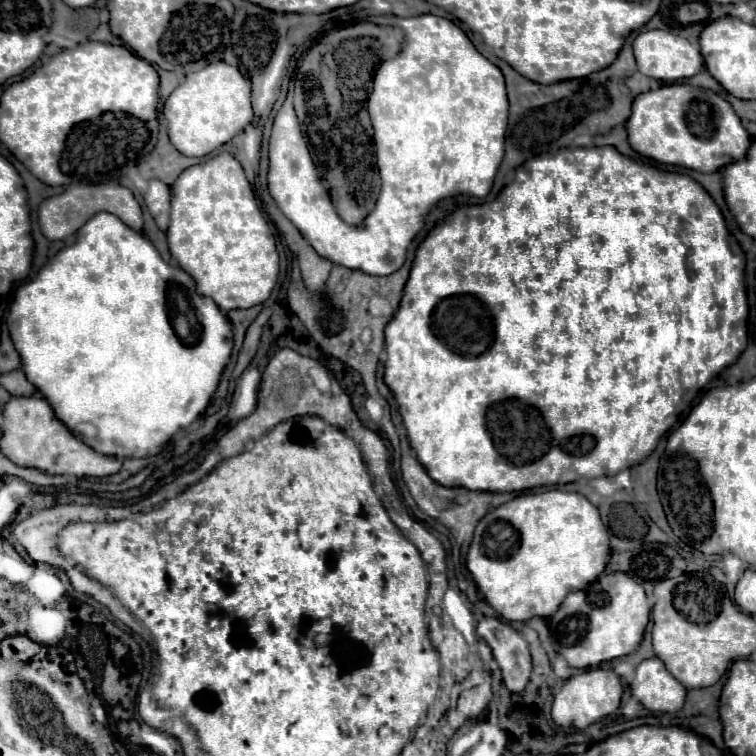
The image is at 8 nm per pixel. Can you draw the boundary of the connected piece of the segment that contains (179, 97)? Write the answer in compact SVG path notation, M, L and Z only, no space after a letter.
M210 62L206 68L186 76L166 100L162 112L168 120L168 136L174 148L184 156L202 158L230 142L252 122L250 82L234 66L226 62Z

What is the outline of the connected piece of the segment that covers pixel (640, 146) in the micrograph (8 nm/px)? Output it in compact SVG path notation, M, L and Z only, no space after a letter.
M670 84L636 96L626 124L630 146L660 164L684 166L698 172L716 172L746 156L750 134L732 106L716 92L690 84Z

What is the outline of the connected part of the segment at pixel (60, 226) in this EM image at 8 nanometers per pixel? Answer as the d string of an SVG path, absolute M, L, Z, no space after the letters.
M76 184L76 186L68 186L66 192L62 192L60 196L46 198L40 204L38 218L40 218L42 234L48 240L70 242L76 238L76 232L98 212L110 212L110 214L118 216L132 230L136 230L136 232L142 230L142 208L136 202L134 194L120 184Z

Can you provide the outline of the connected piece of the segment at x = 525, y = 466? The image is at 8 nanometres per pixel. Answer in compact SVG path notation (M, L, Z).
M594 146L594 148L562 148L556 154L544 154L536 156L532 160L526 160L522 166L516 168L512 184L506 186L506 194L502 192L494 202L484 204L470 204L460 206L452 214L448 214L444 220L440 220L424 238L424 242L416 248L416 256L410 268L408 282L404 286L404 294L398 306L398 312L386 326L386 364L384 364L384 382L394 392L394 398L400 408L400 416L404 420L404 426L408 430L410 446L414 448L418 460L422 466L426 466L426 472L430 478L440 482L442 486L462 486L470 490L484 490L484 492L520 492L534 486L554 486L554 484L568 484L579 478L598 478L598 476L614 476L624 468L636 466L642 462L660 442L660 438L682 420L684 414L690 412L692 400L696 394L726 366L736 362L736 358L746 348L746 318L748 318L748 302L746 288L744 288L744 252L738 248L734 238L730 238L728 228L724 224L724 216L712 196L690 176L658 170L650 164L636 162L624 154L620 154L614 146Z

